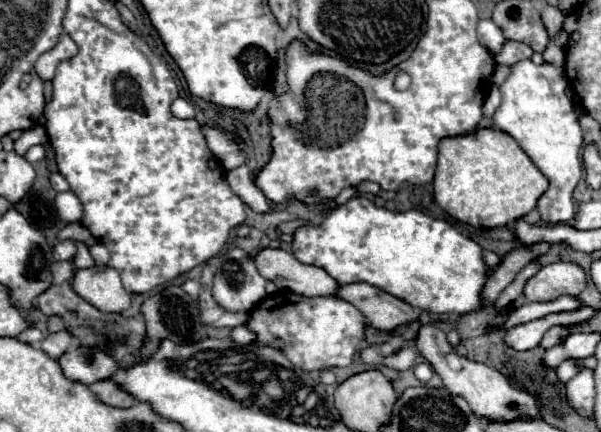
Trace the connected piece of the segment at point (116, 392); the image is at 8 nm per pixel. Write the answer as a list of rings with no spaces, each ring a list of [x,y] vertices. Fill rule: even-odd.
[[[100,380],[94,382],[90,386],[90,390],[94,390],[94,394],[98,394],[98,398],[110,406],[118,406],[118,408],[130,408],[136,404],[136,398],[132,394],[128,394],[126,390],[122,390],[116,382],[112,380]]]

